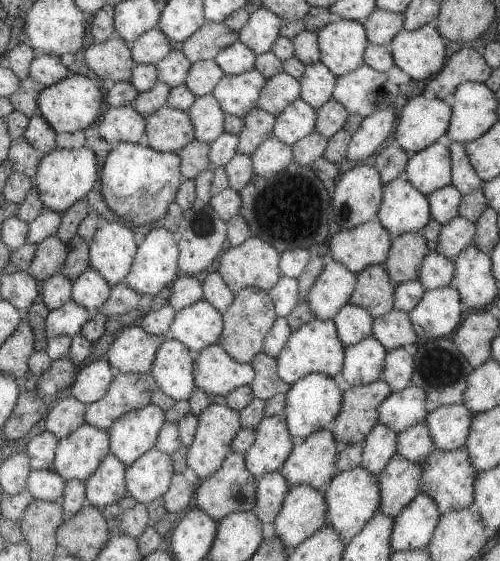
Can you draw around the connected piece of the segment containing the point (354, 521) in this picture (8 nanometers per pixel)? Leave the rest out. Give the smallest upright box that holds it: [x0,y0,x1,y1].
[322,466,380,545]

